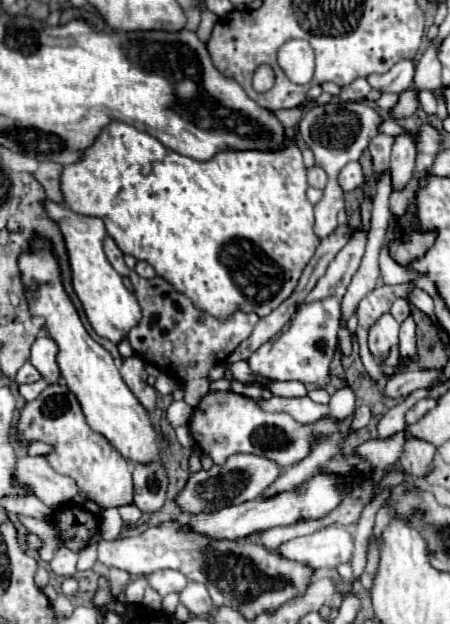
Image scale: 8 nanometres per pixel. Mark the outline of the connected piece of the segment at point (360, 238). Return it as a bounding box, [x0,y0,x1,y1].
[247,230,367,386]

